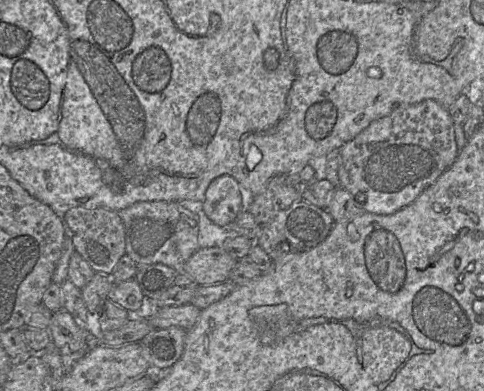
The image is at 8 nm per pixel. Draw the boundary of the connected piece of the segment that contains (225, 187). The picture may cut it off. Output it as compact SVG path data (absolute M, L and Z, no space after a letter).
M222 175L208 186L203 209L207 217L218 226L227 226L245 209L243 189L232 176Z

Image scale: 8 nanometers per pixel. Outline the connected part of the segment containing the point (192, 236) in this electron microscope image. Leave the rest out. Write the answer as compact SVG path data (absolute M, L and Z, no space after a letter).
M137 202L118 211L125 228L126 253L136 264L161 263L185 273L183 265L200 248L198 216L179 202Z

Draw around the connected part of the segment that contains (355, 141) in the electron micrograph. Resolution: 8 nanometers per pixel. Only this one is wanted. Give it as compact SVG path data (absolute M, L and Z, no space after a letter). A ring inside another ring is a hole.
M435 100L400 106L390 114L373 120L334 153L339 160L339 185L361 203L366 212L393 214L411 204L454 163L459 153L454 132L448 110Z

